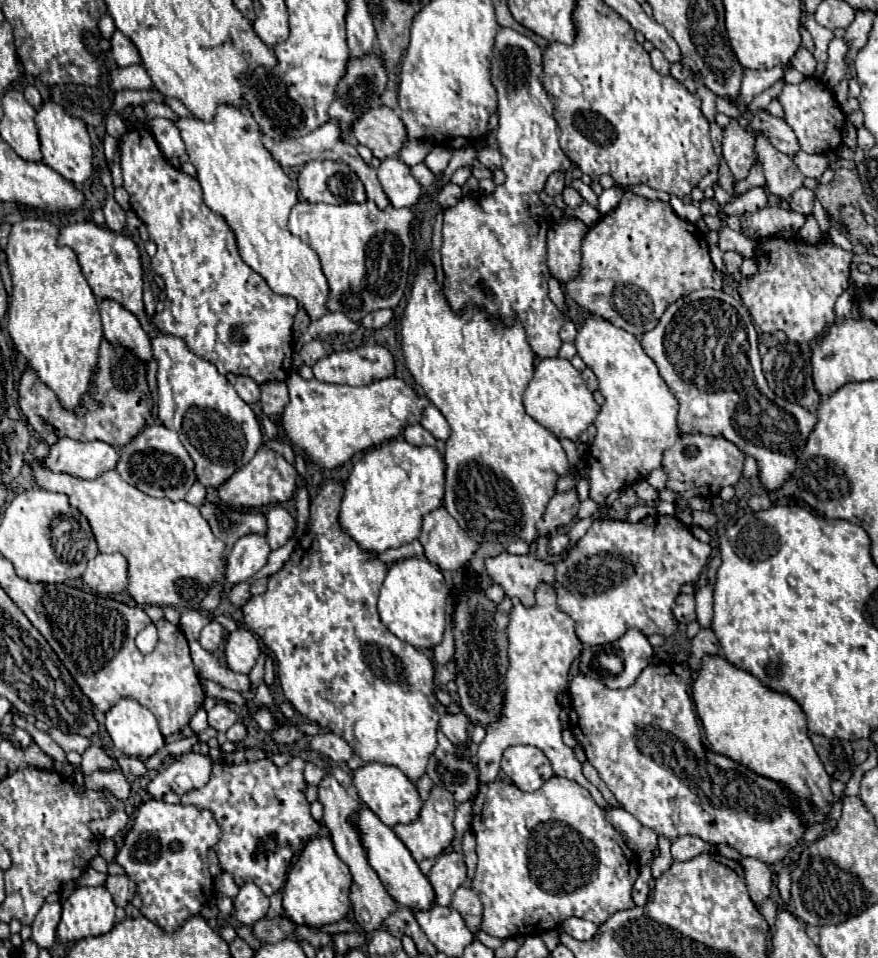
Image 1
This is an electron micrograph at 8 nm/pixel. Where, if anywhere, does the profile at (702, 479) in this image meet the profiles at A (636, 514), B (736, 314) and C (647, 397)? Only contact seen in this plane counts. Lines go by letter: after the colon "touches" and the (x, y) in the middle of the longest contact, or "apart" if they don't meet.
A: apart
B: touches (718, 437)
C: touches (669, 448)

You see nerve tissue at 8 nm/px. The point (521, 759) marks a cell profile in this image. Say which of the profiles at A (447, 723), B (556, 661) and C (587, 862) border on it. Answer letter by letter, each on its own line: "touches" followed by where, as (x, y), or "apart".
A: apart
B: touches (531, 745)
C: touches (531, 791)

